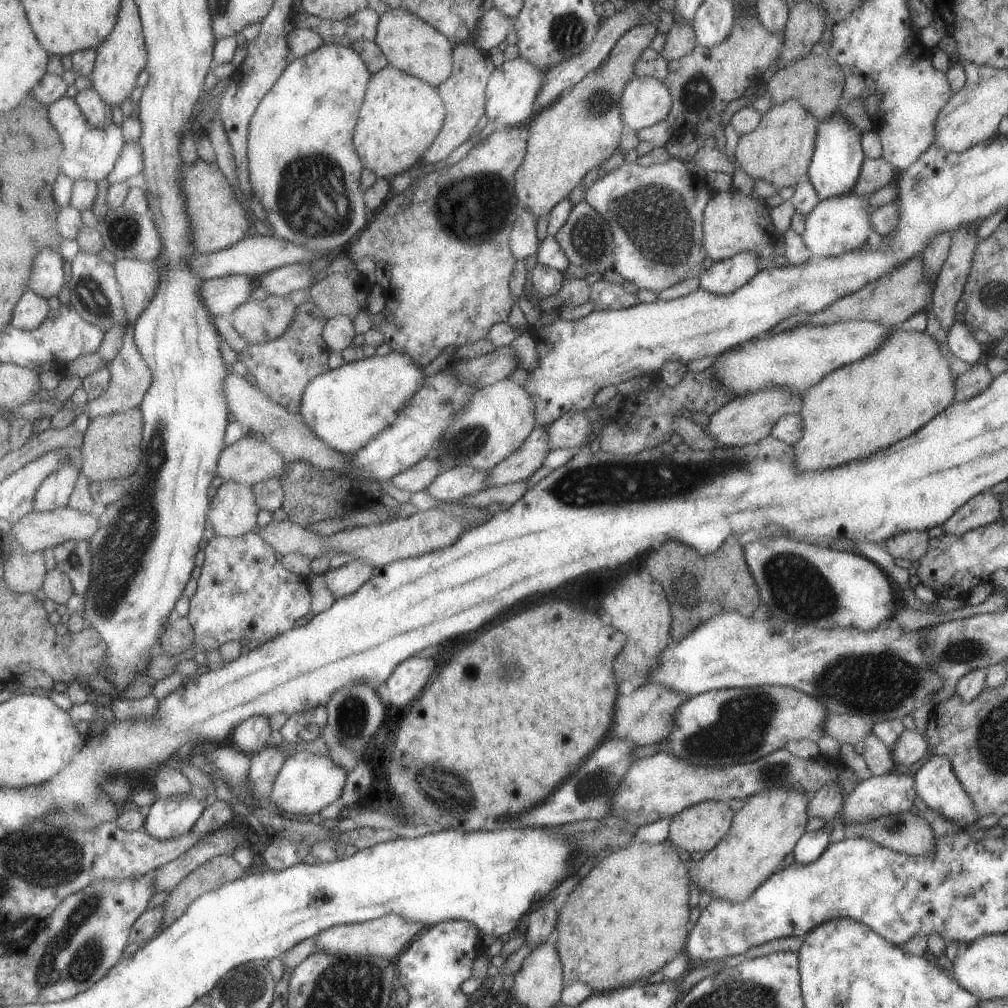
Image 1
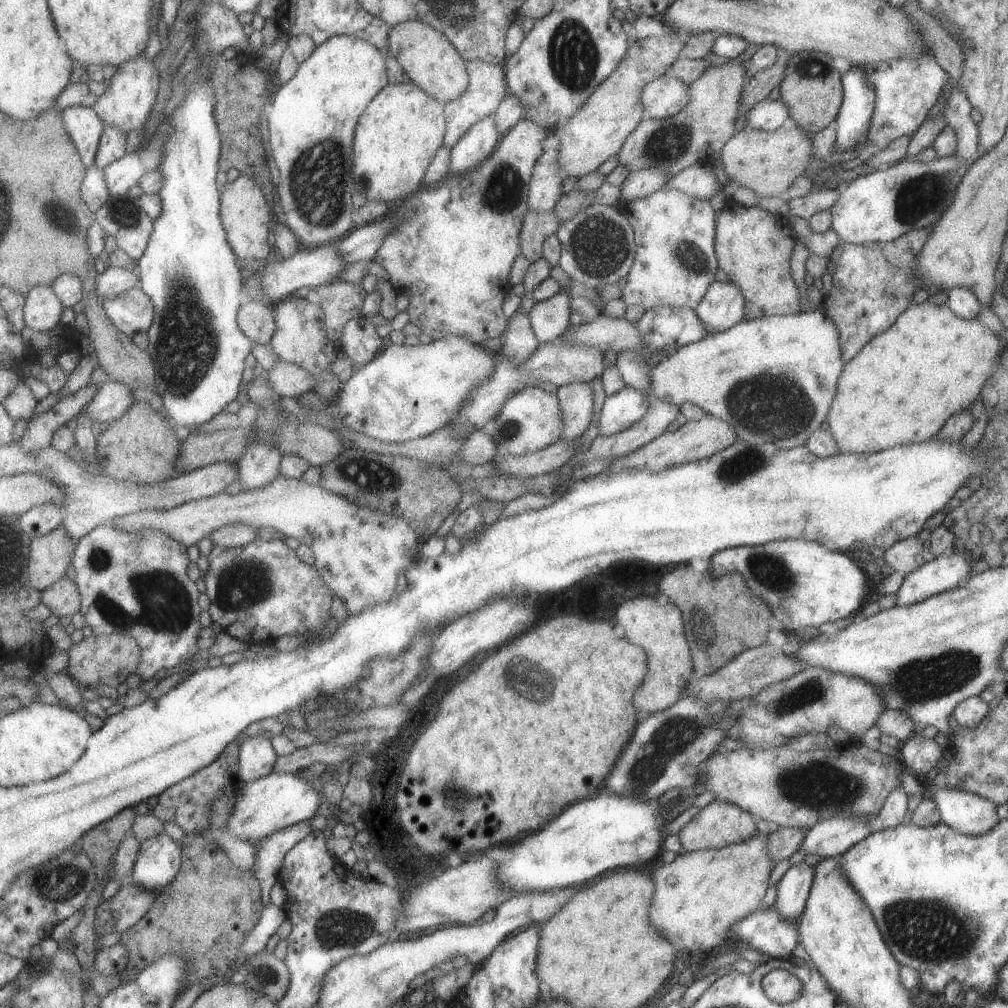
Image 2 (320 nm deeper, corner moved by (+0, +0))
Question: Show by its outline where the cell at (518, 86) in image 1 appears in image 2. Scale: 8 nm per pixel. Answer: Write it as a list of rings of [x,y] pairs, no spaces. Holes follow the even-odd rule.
[[[492,115],[470,126],[449,150],[447,174],[456,175],[479,166],[495,150],[500,137]]]

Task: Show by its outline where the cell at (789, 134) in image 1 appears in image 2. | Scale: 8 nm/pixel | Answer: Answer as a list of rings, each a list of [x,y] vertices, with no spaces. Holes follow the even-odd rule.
[[[789,123],[774,131],[746,126],[722,146],[720,162],[731,187],[745,186],[758,197],[783,198],[793,179],[804,174],[811,154],[811,138],[806,138],[795,124]]]

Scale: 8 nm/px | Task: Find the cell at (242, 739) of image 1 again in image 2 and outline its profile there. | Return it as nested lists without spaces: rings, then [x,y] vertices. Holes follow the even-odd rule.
[[[247,737],[238,748],[238,777],[243,784],[272,772],[276,759],[270,741],[265,737]]]

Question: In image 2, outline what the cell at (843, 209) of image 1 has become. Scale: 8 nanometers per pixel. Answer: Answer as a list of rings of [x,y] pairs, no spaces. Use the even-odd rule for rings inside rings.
[[[955,151],[944,157],[935,157],[930,161],[916,161],[911,158],[893,163],[885,169],[875,169],[874,172],[857,177],[841,187],[840,197],[831,207],[831,226],[840,238],[840,242],[859,244],[868,242],[885,242],[893,240],[906,232],[915,229],[930,229],[935,226],[940,216],[953,202],[956,186],[964,172],[960,169],[964,160]]]

